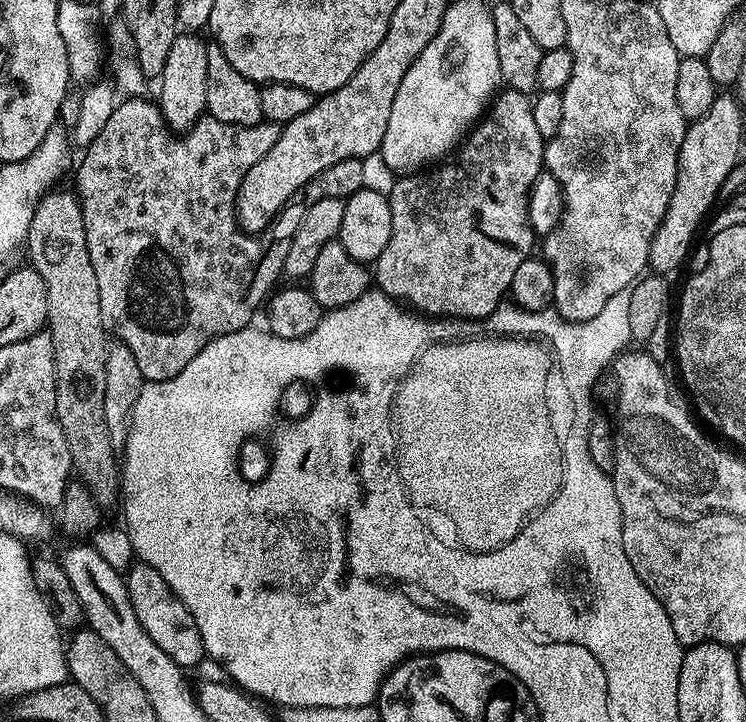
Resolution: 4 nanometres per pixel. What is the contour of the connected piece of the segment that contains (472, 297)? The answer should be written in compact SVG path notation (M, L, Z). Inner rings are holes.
M504 90L493 99L486 115L469 131L466 139L459 145L458 153L460 152L460 157L453 164L444 162L431 170L420 170L415 174L401 175L387 193L390 202L390 222L392 223L390 226L390 242L386 242L386 250L382 250L382 254L374 262L375 287L379 291L385 292L391 300L397 301L428 318L455 318L465 322L487 321L490 313L509 295L518 266L522 266L522 262L533 255L532 243L537 243L538 240L536 233L532 231L530 226L528 195L536 179L541 172L545 171L545 143L546 138L542 134L538 134L538 125L534 122L532 100L525 93Z

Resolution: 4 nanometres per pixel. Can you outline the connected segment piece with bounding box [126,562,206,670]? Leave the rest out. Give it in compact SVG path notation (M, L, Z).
M136 562L126 573L126 583L130 594L130 606L134 606L134 614L138 614L142 630L146 630L146 634L150 634L150 638L154 638L154 642L158 642L158 646L162 646L162 650L170 654L170 658L179 668L195 669L206 656L198 622L194 622L190 610L186 610L186 606L176 597L174 590L166 586L162 574L158 574L154 566Z

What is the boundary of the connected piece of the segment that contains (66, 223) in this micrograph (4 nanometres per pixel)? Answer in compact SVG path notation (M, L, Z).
M49 190L48 193L40 199L38 206L34 210L34 218L30 218L30 230L26 241L26 253L30 259L30 266L34 270L38 270L38 274L42 274L42 282L46 282L46 310L48 311L48 323L46 330L52 337L52 345L54 346L54 364L56 366L56 413L58 414L58 422L62 422L62 434L66 434L66 442L70 446L70 454L72 455L72 467L79 481L89 488L94 498L102 506L108 506L121 499L122 496L122 468L118 463L117 449L112 446L110 438L110 430L106 430L106 409L103 404L106 403L106 362L108 361L108 349L110 347L110 336L104 326L102 318L102 310L98 302L98 278L94 275L94 265L90 263L90 250L86 246L86 226L82 218L82 206L80 198L75 191L56 192L57 190Z

